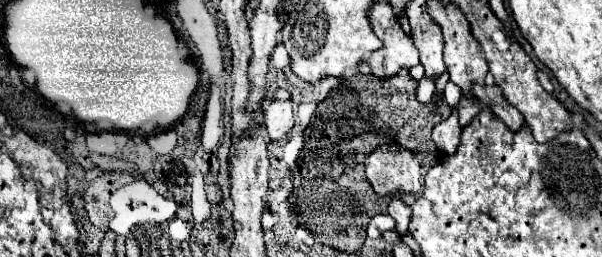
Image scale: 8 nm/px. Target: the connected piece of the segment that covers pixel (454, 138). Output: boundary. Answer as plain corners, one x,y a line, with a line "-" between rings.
455,109
451,113
451,117
447,117
445,121
441,121
439,125
433,127
433,141
435,141
437,149
445,155
455,153
455,149
459,145
459,135
461,135
461,127
459,127

